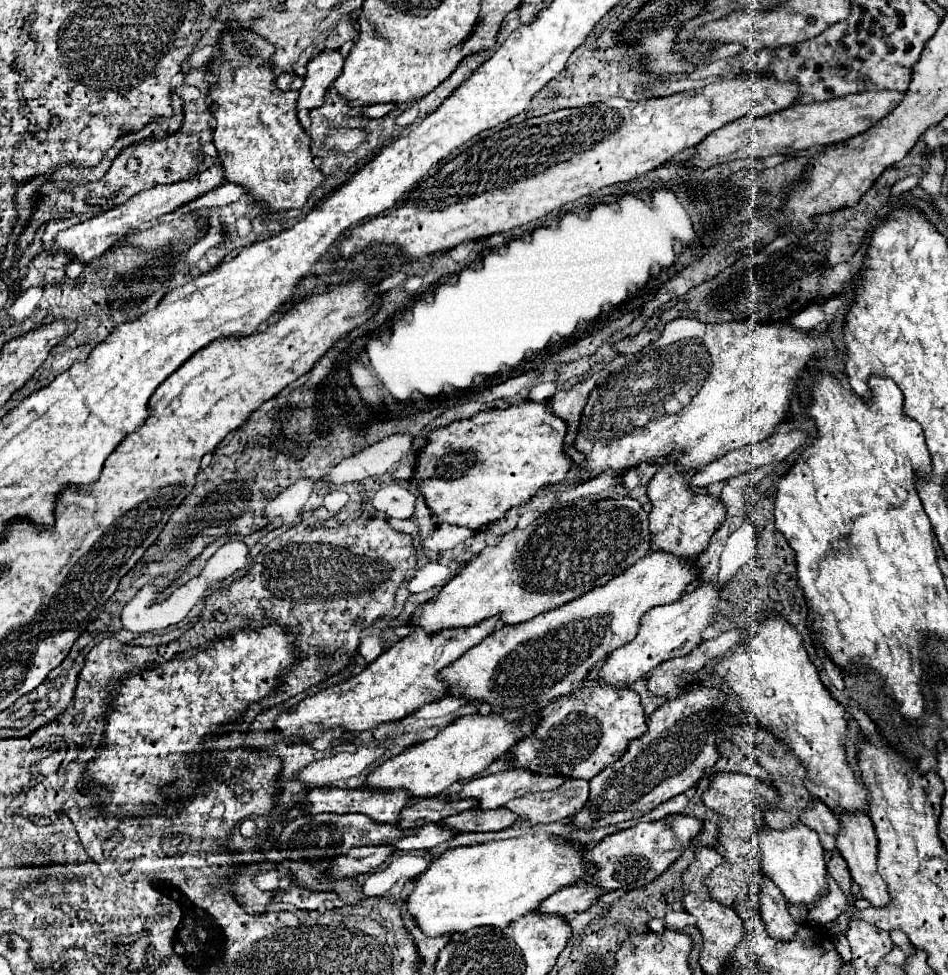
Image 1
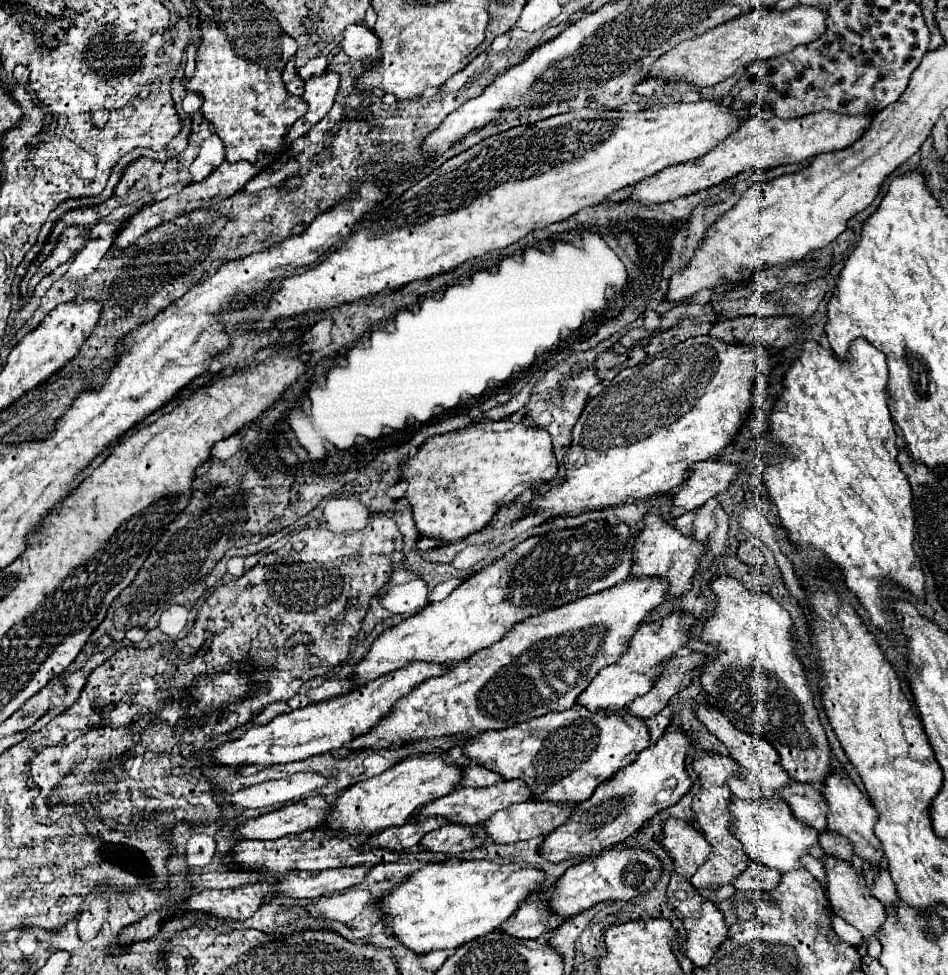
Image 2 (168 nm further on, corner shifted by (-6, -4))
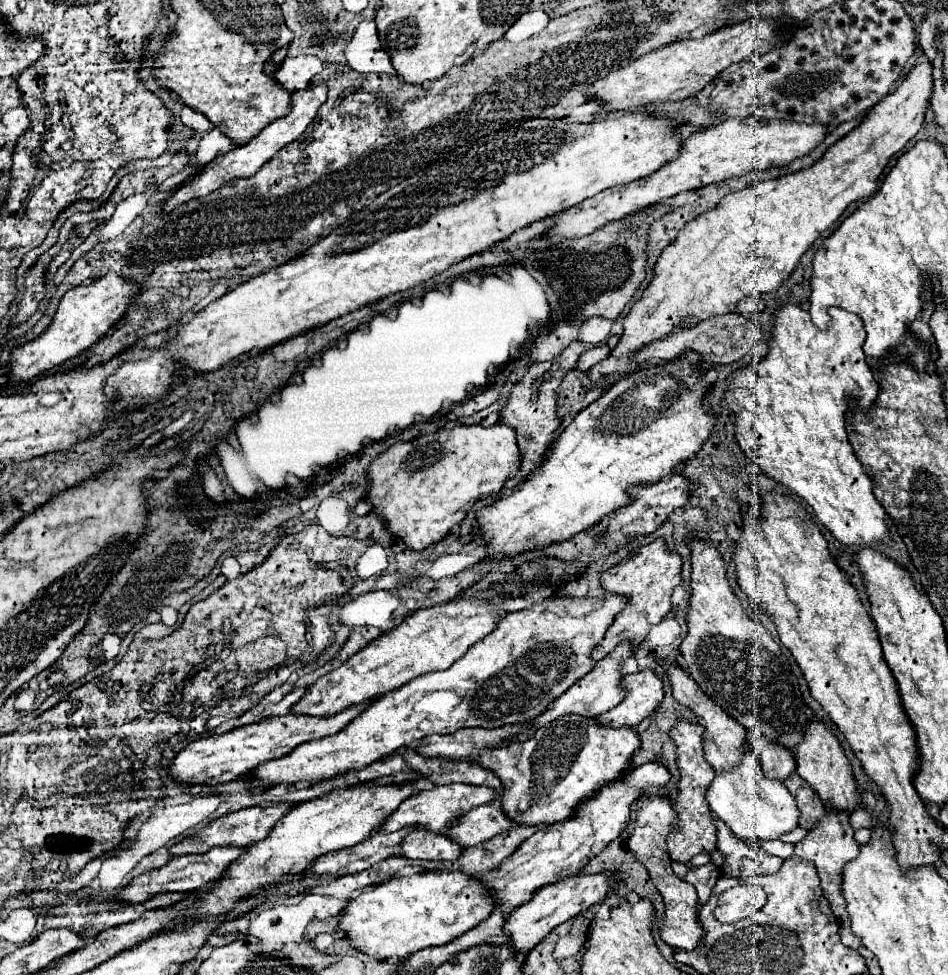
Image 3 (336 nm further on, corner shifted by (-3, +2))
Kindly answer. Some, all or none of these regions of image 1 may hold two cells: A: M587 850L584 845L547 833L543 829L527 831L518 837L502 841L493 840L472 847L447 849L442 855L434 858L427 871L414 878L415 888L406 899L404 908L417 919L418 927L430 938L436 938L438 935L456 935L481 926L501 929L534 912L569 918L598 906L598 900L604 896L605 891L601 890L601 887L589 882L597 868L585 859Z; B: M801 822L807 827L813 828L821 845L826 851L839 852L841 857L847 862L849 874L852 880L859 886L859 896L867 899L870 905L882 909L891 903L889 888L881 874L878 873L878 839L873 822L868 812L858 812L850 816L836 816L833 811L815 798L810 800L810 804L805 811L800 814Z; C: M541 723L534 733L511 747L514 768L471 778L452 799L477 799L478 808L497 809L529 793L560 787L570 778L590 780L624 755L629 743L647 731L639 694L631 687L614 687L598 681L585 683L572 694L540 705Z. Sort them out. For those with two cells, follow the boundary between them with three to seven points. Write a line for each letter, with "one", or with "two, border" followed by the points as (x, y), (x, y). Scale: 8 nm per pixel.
A: two, border (588, 881), (580, 881), (554, 891), (538, 905), (538, 911)
B: two, border (838, 816), (839, 827), (835, 841), (838, 851)
C: two, border (514, 768), (522, 767), (538, 774), (563, 774), (570, 777)

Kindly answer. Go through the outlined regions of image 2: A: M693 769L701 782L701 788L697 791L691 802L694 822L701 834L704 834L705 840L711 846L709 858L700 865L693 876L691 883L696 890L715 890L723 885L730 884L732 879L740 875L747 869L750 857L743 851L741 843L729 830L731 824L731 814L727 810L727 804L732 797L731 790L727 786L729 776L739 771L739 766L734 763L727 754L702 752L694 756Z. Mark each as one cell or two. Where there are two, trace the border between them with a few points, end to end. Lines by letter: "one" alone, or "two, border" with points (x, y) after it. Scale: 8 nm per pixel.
A: one

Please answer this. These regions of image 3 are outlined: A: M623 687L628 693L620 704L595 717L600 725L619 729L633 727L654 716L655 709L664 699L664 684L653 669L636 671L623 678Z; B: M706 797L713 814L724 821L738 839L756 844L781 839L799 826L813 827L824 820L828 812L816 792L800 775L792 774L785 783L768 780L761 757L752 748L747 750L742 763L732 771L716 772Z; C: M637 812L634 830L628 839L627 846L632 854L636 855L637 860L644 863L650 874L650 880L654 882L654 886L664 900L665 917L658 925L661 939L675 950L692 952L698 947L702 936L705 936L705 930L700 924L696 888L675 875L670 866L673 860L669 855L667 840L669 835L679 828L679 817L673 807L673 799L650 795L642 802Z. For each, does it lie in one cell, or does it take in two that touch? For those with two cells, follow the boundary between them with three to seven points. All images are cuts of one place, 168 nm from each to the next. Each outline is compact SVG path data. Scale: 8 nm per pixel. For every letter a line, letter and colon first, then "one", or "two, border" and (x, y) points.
A: one
B: two, border (782, 784), (787, 788), (787, 791), (799, 808), (800, 825)
C: one

